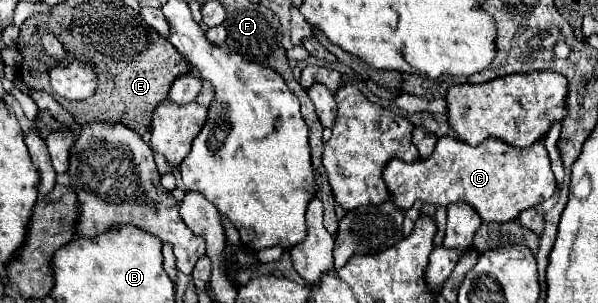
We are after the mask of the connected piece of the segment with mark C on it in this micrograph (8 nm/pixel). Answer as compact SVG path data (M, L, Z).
M449 135L437 141L429 159L415 163L391 159L383 169L383 181L399 211L411 209L419 199L441 207L467 203L479 213L483 223L507 223L517 219L521 211L549 199L557 187L543 141L525 149L515 149L499 139L487 139L471 147Z

